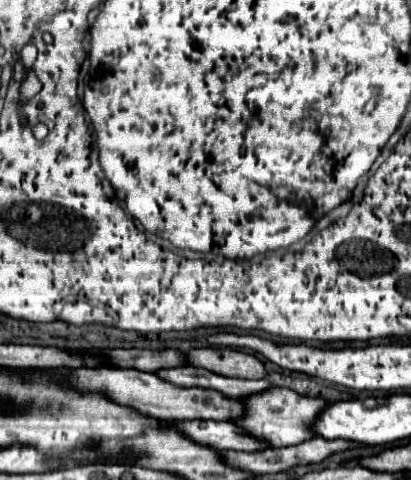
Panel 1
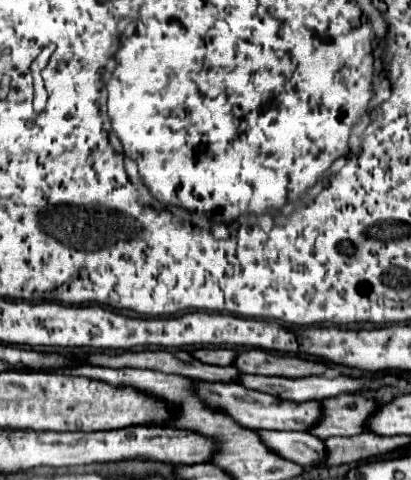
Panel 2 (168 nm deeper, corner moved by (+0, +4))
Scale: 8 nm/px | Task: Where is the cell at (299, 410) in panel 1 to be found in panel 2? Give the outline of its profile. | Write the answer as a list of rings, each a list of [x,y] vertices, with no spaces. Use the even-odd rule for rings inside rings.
[[[344,394],[322,400],[324,418],[312,432],[326,440],[330,436],[356,436],[366,432],[366,422],[378,408],[378,402],[362,394]]]

